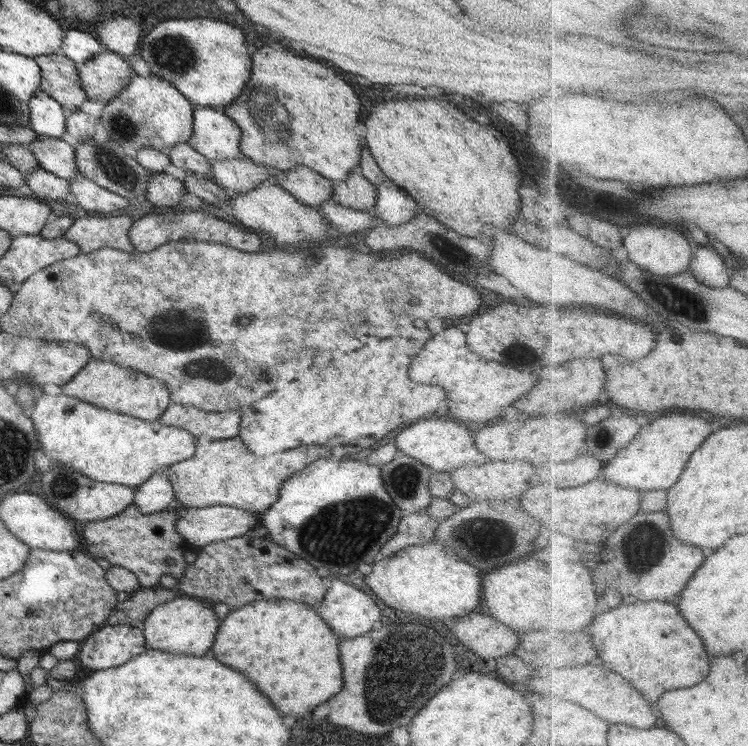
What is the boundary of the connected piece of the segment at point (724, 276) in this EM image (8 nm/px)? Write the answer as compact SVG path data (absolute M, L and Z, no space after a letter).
M702 246L700 250L696 250L692 270L702 283L714 288L726 288L732 284L732 274L724 256L710 246Z

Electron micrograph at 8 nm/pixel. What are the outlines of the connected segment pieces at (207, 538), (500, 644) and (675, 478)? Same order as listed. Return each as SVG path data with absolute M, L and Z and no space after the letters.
M230 505L182 508L174 528L190 546L200 548L220 540L236 538L258 524L258 514Z
M490 615L462 616L454 622L452 632L460 642L464 642L464 648L469 648L483 660L496 660L498 656L513 654L518 646L518 634Z
M690 414L664 416L645 426L632 446L618 452L618 456L606 468L608 480L630 488L648 490L670 490L681 481L682 475L692 460L692 454L712 436L714 428L708 420Z

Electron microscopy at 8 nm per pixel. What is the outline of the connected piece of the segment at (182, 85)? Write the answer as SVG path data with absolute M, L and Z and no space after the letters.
M194 18L194 20L164 20L152 28L142 40L140 56L149 64L151 74L174 85L194 106L212 107L229 105L240 96L248 76L250 76L250 54L246 50L246 40L240 28L232 24L210 20L210 18Z

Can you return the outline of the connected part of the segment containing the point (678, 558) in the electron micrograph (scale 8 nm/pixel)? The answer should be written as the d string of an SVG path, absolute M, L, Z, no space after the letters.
M668 511L657 512L640 512L636 518L632 518L630 522L623 524L613 536L606 542L606 551L610 560L601 562L596 565L593 570L595 572L596 584L598 586L599 595L602 598L604 591L608 587L617 588L622 594L624 601L622 604L636 604L638 602L651 602L652 600L662 600L663 602L676 602L680 595L686 591L692 582L696 572L704 566L706 562L706 554L703 548L682 541L672 527L672 517Z

